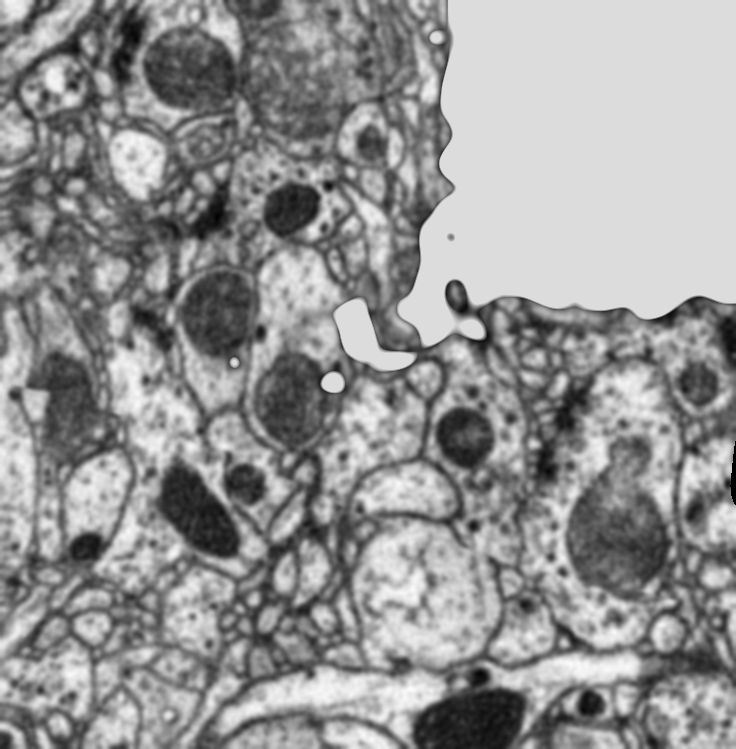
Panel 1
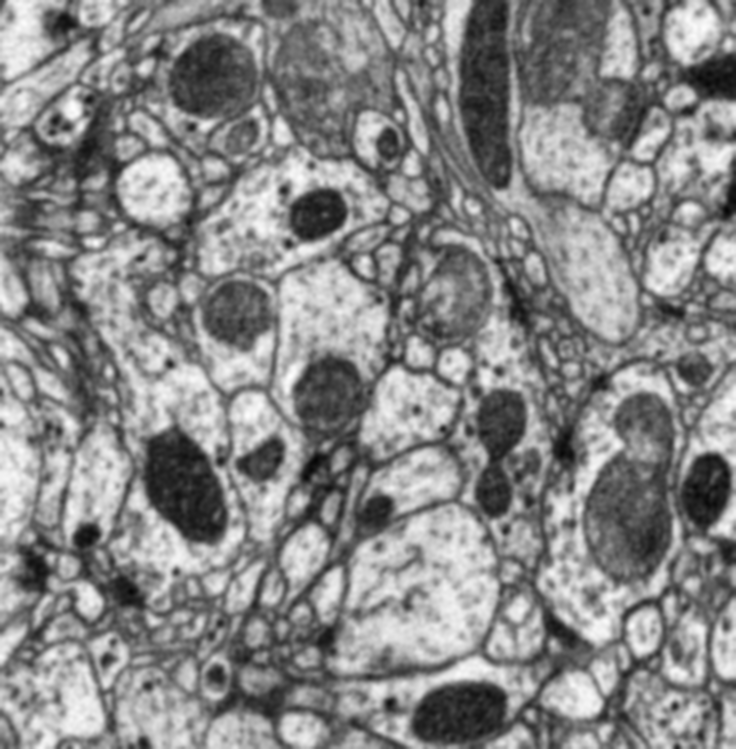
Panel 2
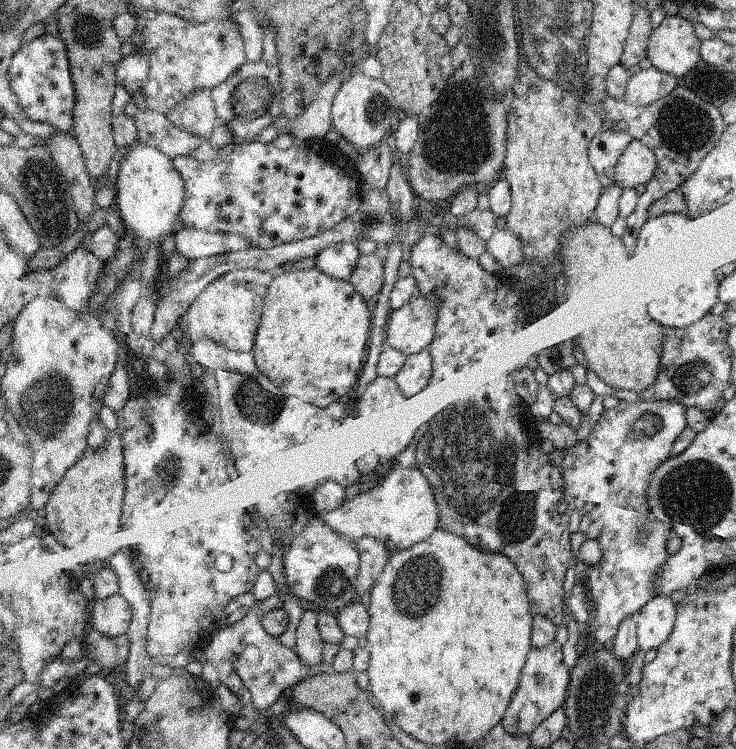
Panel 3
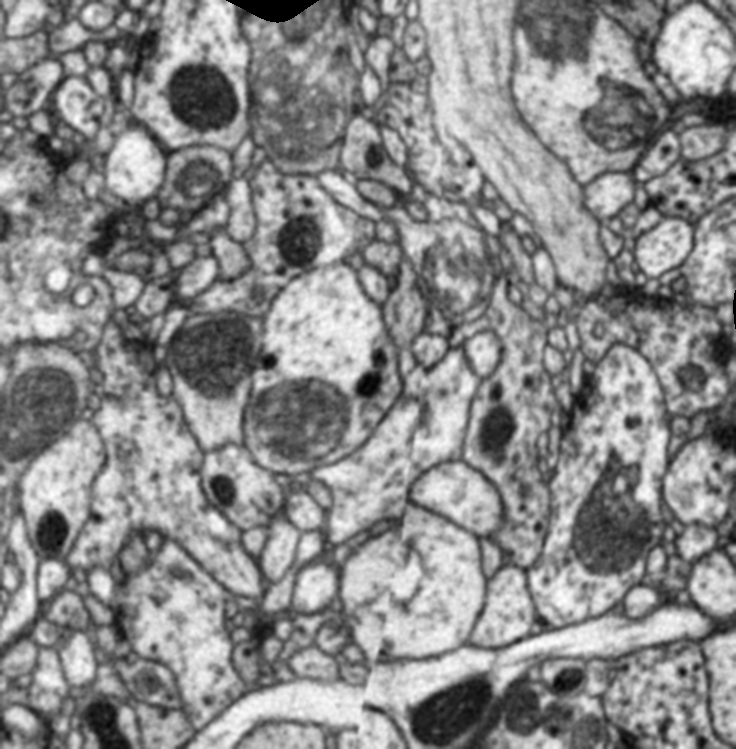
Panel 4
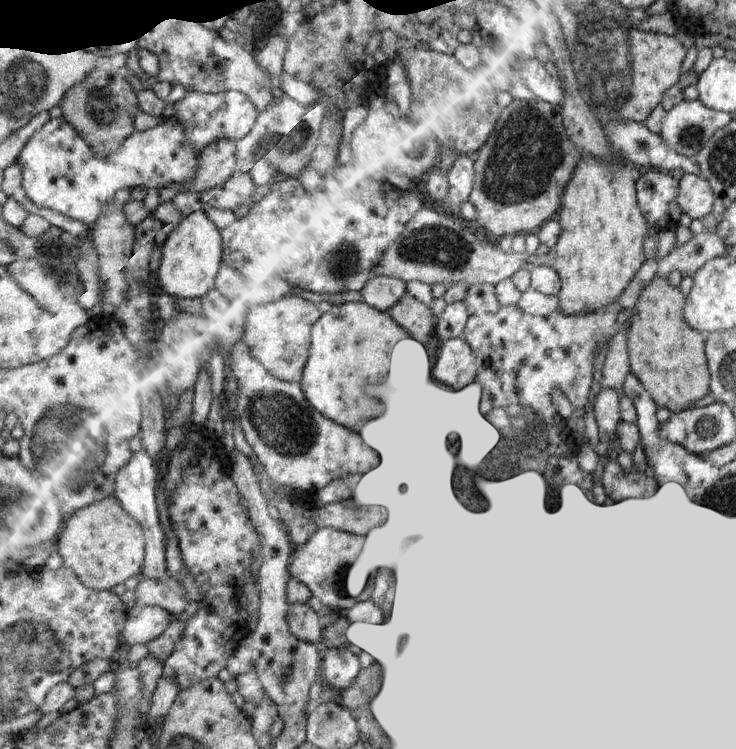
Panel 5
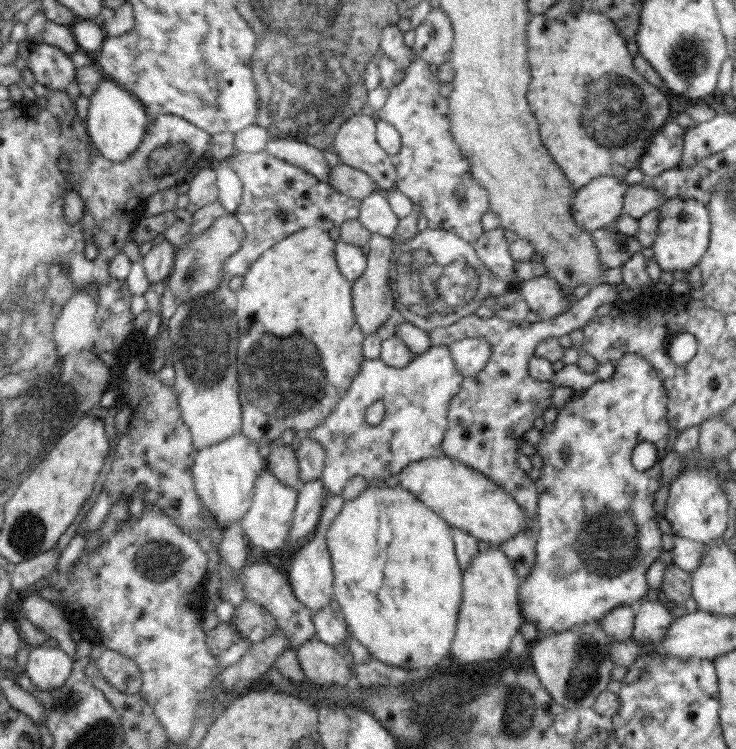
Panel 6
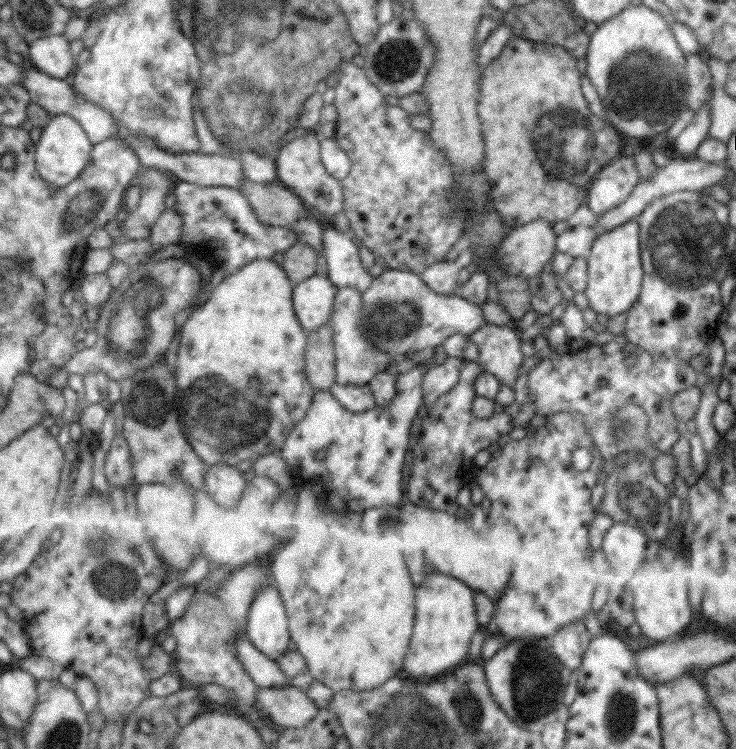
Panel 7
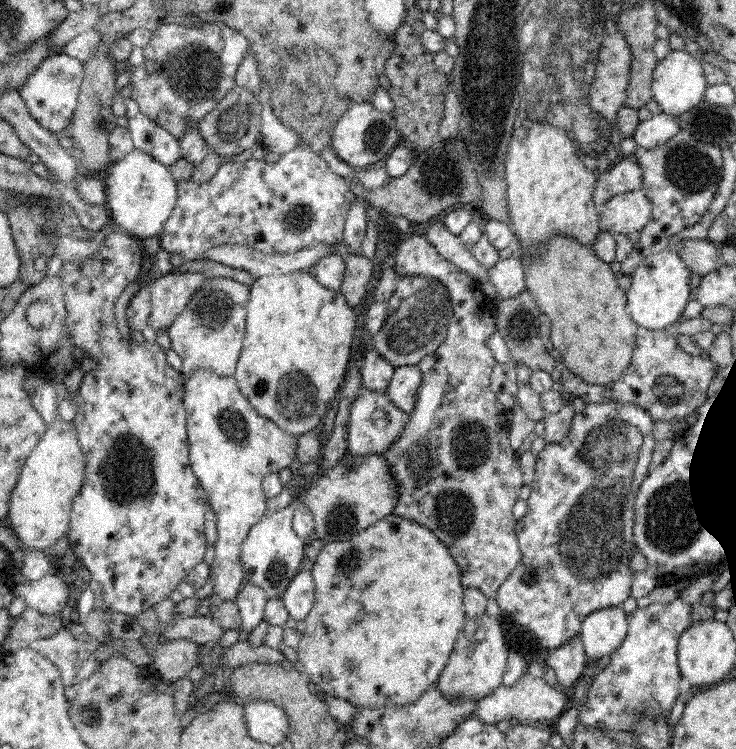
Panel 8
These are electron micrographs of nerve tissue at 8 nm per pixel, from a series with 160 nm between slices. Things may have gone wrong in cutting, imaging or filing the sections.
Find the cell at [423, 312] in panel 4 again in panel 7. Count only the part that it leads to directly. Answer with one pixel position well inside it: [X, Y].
[321, 368]

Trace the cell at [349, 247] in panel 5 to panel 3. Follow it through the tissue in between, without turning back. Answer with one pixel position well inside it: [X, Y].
[272, 197]

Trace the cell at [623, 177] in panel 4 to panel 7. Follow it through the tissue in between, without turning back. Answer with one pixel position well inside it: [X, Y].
[523, 252]

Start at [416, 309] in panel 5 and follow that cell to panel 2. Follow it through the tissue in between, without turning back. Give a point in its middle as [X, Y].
[390, 257]

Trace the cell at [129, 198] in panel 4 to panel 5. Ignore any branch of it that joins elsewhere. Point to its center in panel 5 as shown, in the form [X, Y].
[191, 258]

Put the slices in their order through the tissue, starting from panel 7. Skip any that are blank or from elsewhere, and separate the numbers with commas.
7, 6, 4, 1, 2, 8, 3, 5

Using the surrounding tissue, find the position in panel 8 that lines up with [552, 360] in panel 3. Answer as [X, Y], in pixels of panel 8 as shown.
[533, 368]

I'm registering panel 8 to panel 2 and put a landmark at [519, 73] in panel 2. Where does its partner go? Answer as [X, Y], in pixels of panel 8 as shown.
[516, 74]

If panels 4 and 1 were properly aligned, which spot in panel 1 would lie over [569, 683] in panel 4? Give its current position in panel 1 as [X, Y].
[595, 709]

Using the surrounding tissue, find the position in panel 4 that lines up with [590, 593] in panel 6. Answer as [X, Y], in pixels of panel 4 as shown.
[589, 582]

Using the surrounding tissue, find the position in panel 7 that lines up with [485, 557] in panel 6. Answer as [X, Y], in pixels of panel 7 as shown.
[446, 589]

